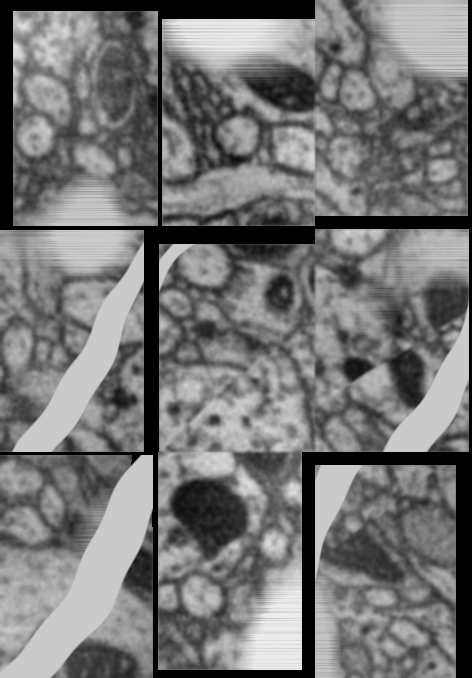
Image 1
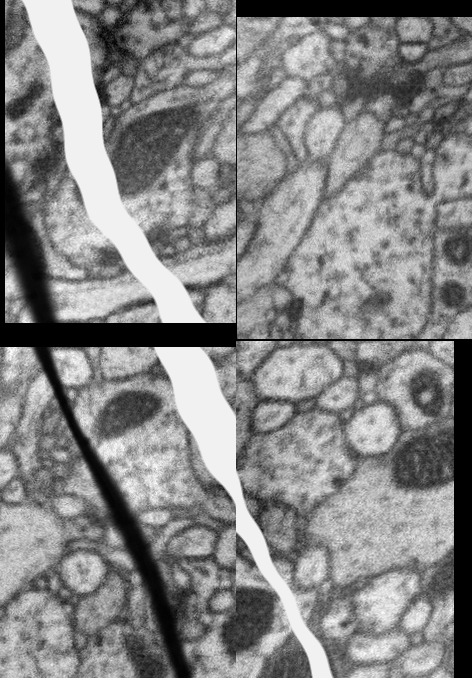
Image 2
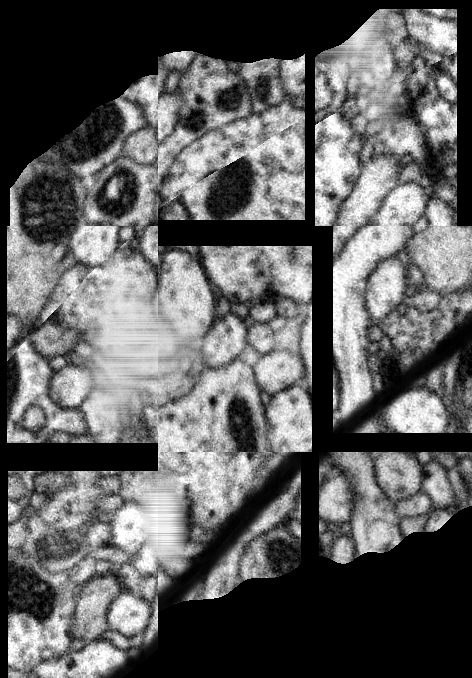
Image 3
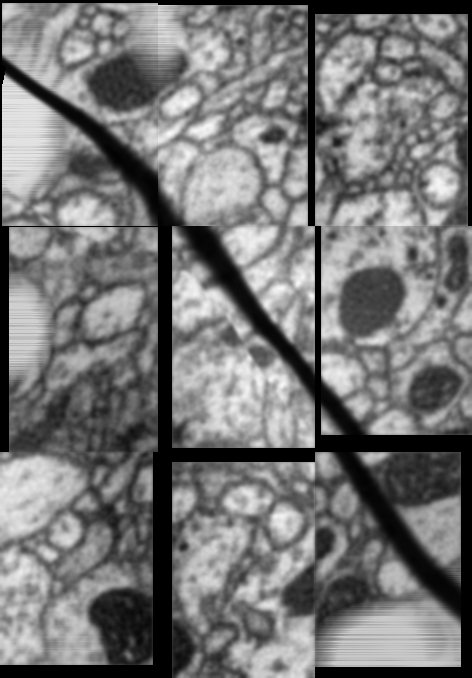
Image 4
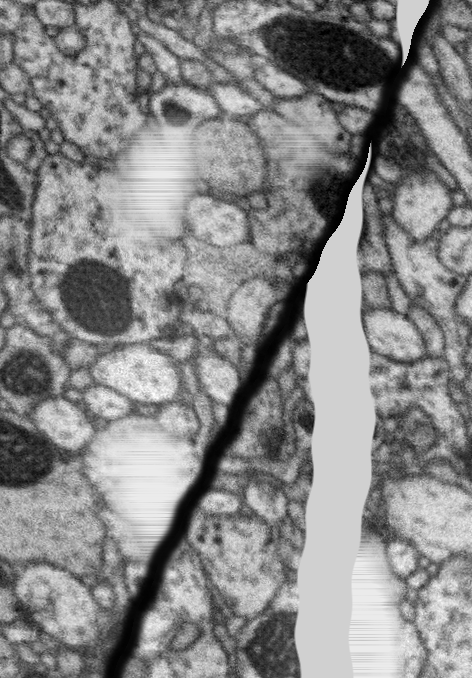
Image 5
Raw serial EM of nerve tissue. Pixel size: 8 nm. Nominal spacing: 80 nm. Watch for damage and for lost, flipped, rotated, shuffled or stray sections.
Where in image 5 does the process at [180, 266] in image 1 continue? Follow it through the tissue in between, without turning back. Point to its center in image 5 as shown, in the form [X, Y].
[66, 425]

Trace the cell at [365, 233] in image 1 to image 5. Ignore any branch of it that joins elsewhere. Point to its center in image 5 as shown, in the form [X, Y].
[421, 201]

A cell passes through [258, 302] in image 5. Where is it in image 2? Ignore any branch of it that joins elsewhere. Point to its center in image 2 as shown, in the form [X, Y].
[222, 317]

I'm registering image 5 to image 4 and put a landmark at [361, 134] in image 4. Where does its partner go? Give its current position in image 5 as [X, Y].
[94, 102]

